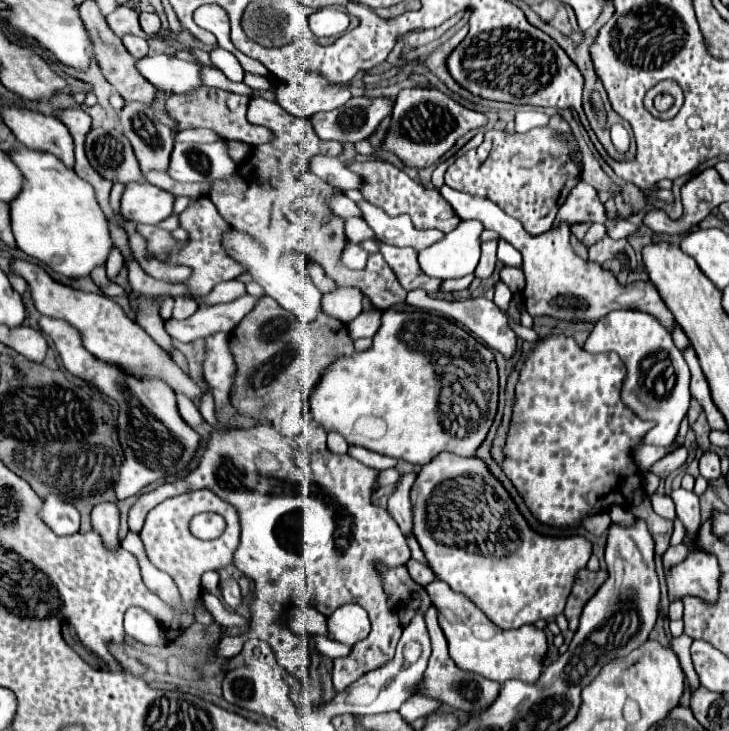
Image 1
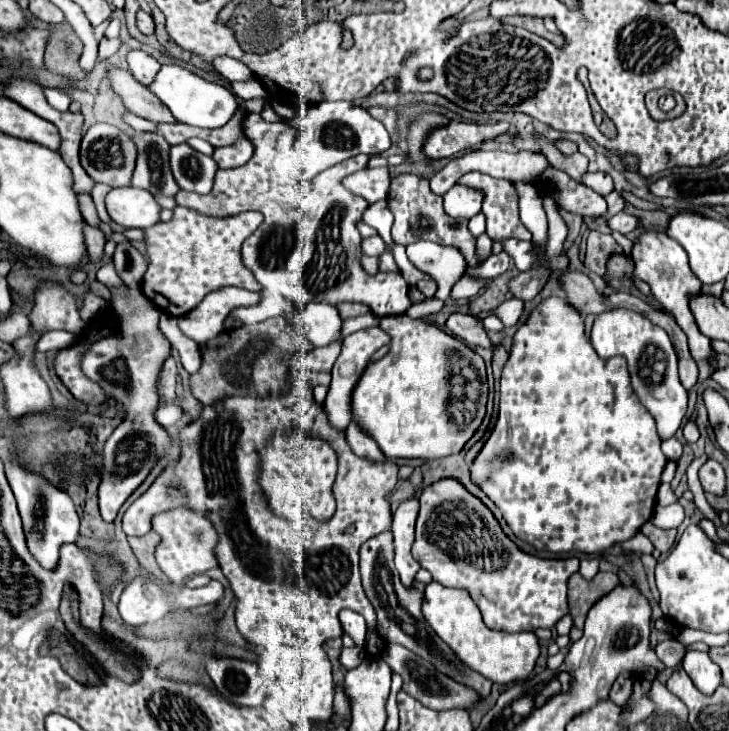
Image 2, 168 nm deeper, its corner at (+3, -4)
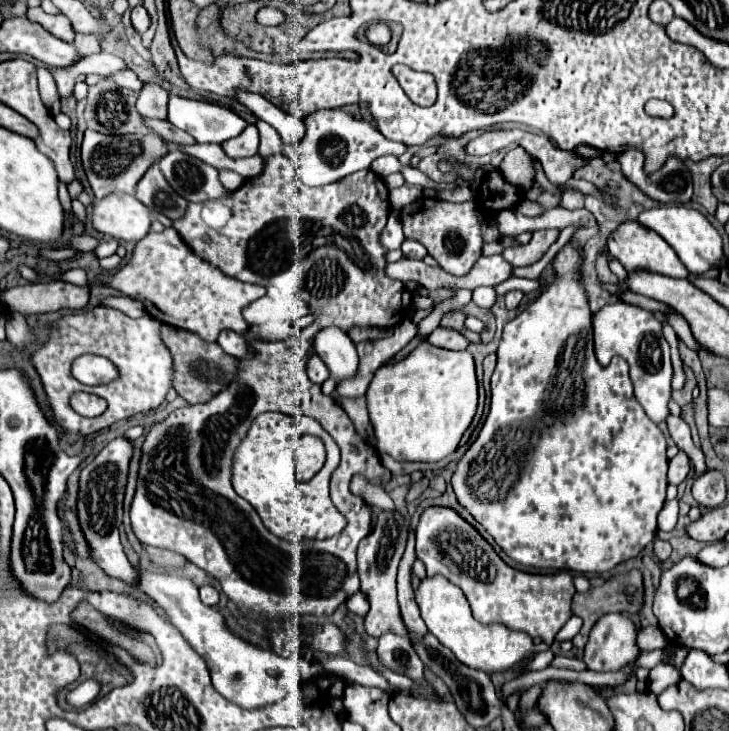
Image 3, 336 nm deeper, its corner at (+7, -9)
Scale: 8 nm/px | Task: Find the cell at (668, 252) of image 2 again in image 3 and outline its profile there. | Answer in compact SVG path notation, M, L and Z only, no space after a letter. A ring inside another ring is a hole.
M637 220L623 222L609 236L607 248L609 248L609 254L617 258L627 272L629 270L653 270L655 274L669 274L669 278L689 278L689 272L683 266L683 262L677 258L675 250L659 234L655 234L653 230L647 230Z

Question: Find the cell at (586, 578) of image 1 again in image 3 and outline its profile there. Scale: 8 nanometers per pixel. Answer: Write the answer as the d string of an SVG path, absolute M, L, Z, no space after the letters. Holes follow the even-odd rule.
M631 570L627 574L619 574L619 576L613 576L609 578L603 586L597 586L597 588L589 588L587 592L577 592L573 596L573 604L571 604L571 610L575 616L579 616L583 620L583 626L581 626L581 632L573 638L573 646L579 650L585 646L587 642L587 636L589 636L589 630L593 628L593 624L597 622L599 618L599 612L601 614L607 614L607 612L623 612L623 614L633 614L641 608L643 604L643 578L641 578L641 572L639 570Z

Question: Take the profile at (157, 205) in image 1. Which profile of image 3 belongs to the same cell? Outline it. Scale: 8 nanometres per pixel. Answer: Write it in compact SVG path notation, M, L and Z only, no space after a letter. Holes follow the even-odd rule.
M109 194L93 206L93 226L111 238L137 242L151 226L151 212L129 194Z

